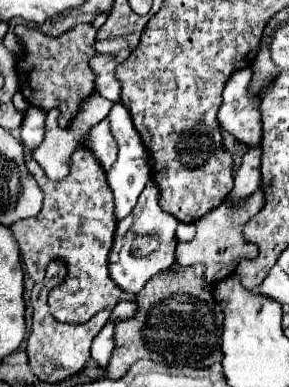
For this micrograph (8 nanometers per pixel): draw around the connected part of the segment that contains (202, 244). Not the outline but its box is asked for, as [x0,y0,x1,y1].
[176,191,264,283]

